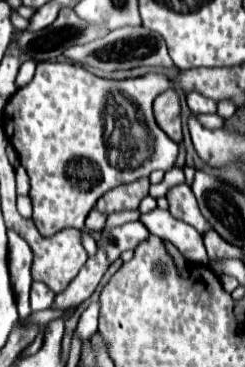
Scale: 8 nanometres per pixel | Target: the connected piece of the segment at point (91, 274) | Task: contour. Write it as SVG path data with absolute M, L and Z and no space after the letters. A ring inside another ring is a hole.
M99 249L97 255L83 265L83 269L81 269L79 275L75 277L75 281L69 283L69 287L55 297L53 309L65 309L65 307L79 305L81 301L89 299L91 293L95 291L95 287L99 285L103 273L107 271L107 267L109 267L107 255Z

